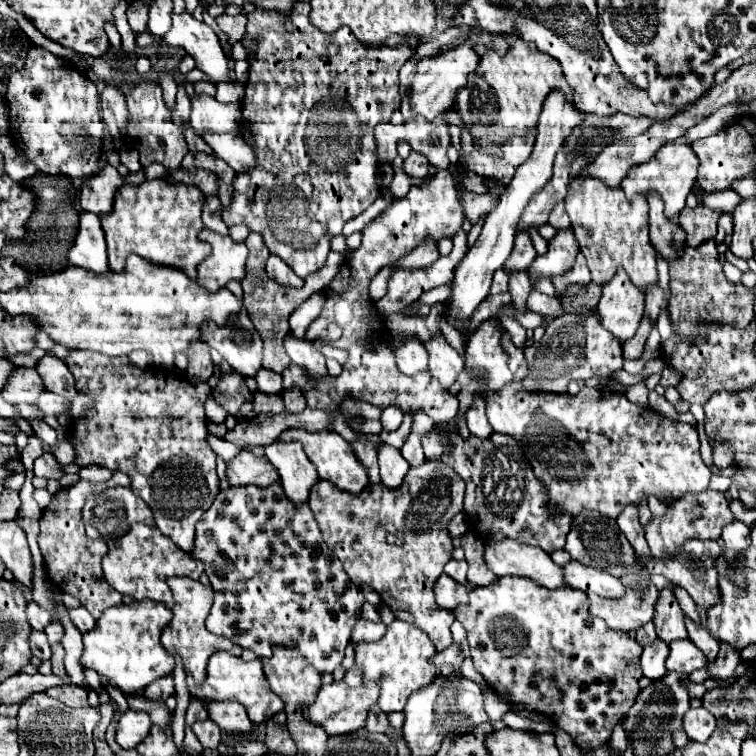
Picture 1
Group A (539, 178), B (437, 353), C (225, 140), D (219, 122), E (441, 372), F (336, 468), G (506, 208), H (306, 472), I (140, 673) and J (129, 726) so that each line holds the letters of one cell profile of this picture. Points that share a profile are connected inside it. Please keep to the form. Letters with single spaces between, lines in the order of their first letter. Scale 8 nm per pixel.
A G
B E
C
D
F
H
I
J

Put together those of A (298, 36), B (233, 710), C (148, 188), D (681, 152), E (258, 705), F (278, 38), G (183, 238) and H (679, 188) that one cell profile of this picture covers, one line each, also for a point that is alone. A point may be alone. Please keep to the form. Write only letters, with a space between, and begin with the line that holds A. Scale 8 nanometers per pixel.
A F
B
C G
D H
E

